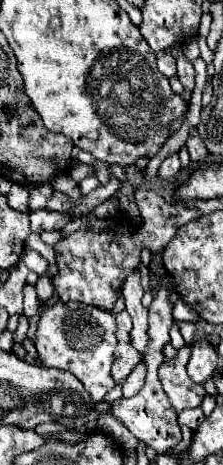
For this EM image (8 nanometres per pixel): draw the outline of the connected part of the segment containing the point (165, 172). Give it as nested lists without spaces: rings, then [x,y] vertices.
[[[169,155],[159,167],[159,179],[175,181],[179,175],[179,155]]]

